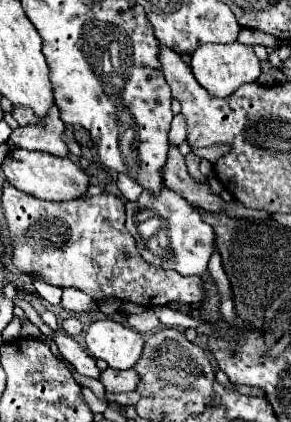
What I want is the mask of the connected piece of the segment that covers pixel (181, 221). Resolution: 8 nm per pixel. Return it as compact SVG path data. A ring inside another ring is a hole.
M163 189L163 193L159 193L157 197L149 197L149 193L141 193L141 197L135 203L127 203L125 209L127 209L127 229L135 237L137 249L147 263L151 263L159 269L165 269L165 271L173 269L181 275L205 277L205 273L209 271L209 259L215 251L215 233L205 221L201 221L199 213L189 205L189 201L185 201L181 195L173 193L171 189ZM149 217L161 217L167 223L167 237L169 237L169 251L171 251L171 257L167 257L167 259L153 255L145 247L145 241L139 237L137 225Z

